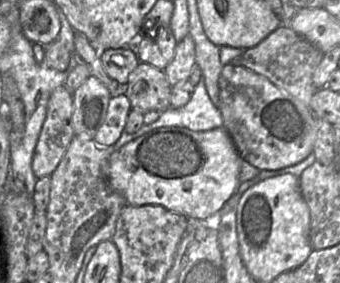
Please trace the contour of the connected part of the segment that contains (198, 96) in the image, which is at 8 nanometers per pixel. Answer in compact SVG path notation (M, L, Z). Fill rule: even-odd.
M203 76L194 86L189 102L181 108L169 107L161 112L159 118L151 124L144 124L137 132L122 132L113 145L119 149L128 142L161 127L185 127L193 131L208 131L223 127L223 118L218 107L211 101L205 87Z

